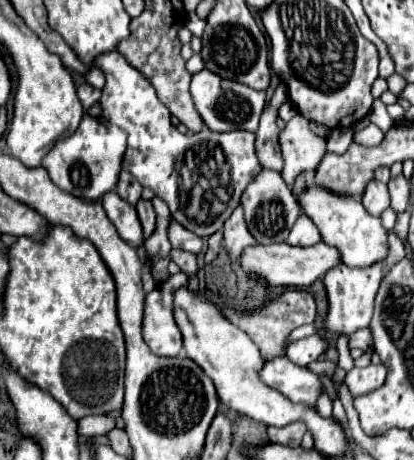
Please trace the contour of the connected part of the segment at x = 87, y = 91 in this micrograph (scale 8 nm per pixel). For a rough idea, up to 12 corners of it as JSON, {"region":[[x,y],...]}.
{"region":[[87,83],[77,89],[81,105],[89,109],[101,91]]}

